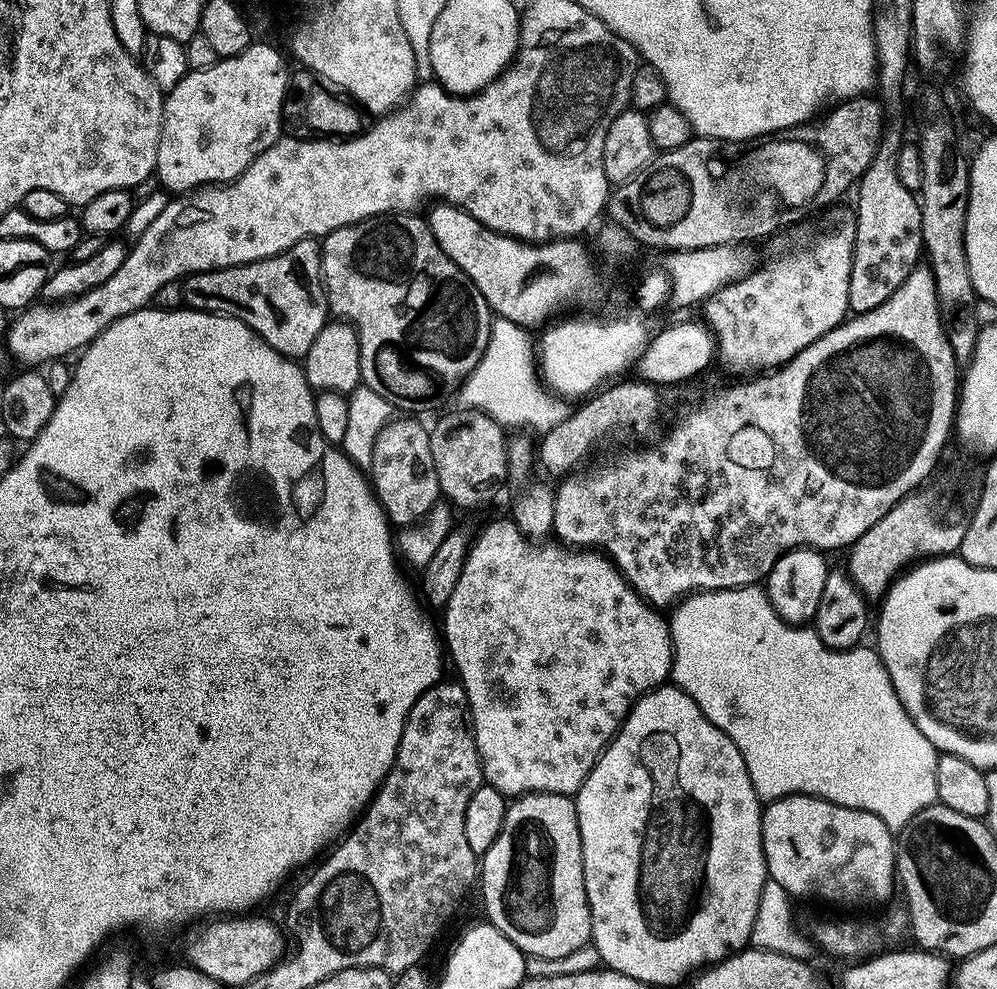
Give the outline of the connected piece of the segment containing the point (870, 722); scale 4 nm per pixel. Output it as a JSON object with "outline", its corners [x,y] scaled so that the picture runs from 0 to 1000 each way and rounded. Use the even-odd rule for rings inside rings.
{"outline":[[[762,593],[737,595],[735,599],[695,601],[689,604],[674,621],[672,634],[674,651],[678,654],[678,665],[674,669],[673,687],[677,695],[685,698],[692,706],[696,706],[696,710],[700,710],[708,726],[712,726],[712,730],[716,730],[716,734],[720,734],[720,738],[727,740],[740,754],[750,776],[752,787],[756,791],[756,799],[762,804],[763,810],[786,809],[789,805],[817,805],[820,809],[831,809],[832,812],[846,817],[875,821],[881,827],[885,827],[885,831],[889,831],[889,835],[899,843],[914,838],[915,828],[925,823],[925,819],[940,812],[942,795],[939,780],[944,765],[938,754],[929,746],[929,742],[921,738],[921,734],[907,716],[907,711],[901,706],[893,681],[884,671],[882,658],[878,654],[864,653],[855,655],[851,659],[842,659],[828,653],[828,649],[824,649],[822,642],[813,634],[788,630],[774,616],[769,598]]]}

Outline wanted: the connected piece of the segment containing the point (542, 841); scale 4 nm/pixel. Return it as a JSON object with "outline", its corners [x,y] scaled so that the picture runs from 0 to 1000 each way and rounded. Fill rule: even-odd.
{"outline":[[[537,801],[534,805],[523,805],[513,810],[508,831],[504,837],[504,843],[499,851],[491,857],[489,862],[483,868],[483,898],[485,894],[485,918],[489,921],[488,933],[493,934],[520,961],[526,964],[527,968],[536,970],[564,970],[572,968],[594,954],[594,921],[592,912],[588,904],[588,880],[586,879],[586,865],[584,863],[584,843],[580,835],[580,819],[575,806],[561,805],[560,803],[548,803],[547,801]]]}

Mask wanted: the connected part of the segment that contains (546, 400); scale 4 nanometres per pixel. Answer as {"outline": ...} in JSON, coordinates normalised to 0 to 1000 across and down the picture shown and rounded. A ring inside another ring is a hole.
{"outline":[[[499,322],[493,327],[491,350],[483,366],[462,389],[462,408],[466,414],[485,417],[508,435],[528,433],[540,441],[547,441],[568,427],[575,419],[575,412],[567,403],[556,399],[542,383],[537,351],[527,333]]]}

